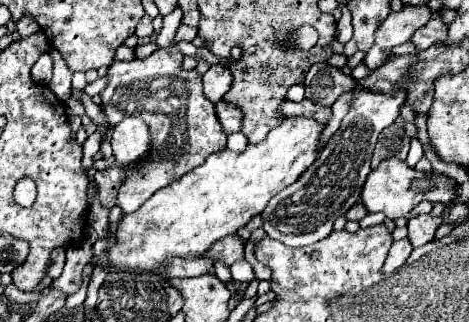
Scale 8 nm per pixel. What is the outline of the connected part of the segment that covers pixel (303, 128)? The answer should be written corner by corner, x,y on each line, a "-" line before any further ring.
286,117
280,127
274,127
264,141
248,145
244,153
232,153
230,149
212,153
202,165
192,169
188,175
182,175
172,185
156,191
138,211
124,215
116,229
116,243
108,249
108,263
112,269
128,267
140,271
158,271
166,269
166,261
172,257
198,259
202,257
216,241
226,235
234,235
244,227
256,213
262,213
268,201
294,183
316,159
316,145
324,125
316,123
312,117

